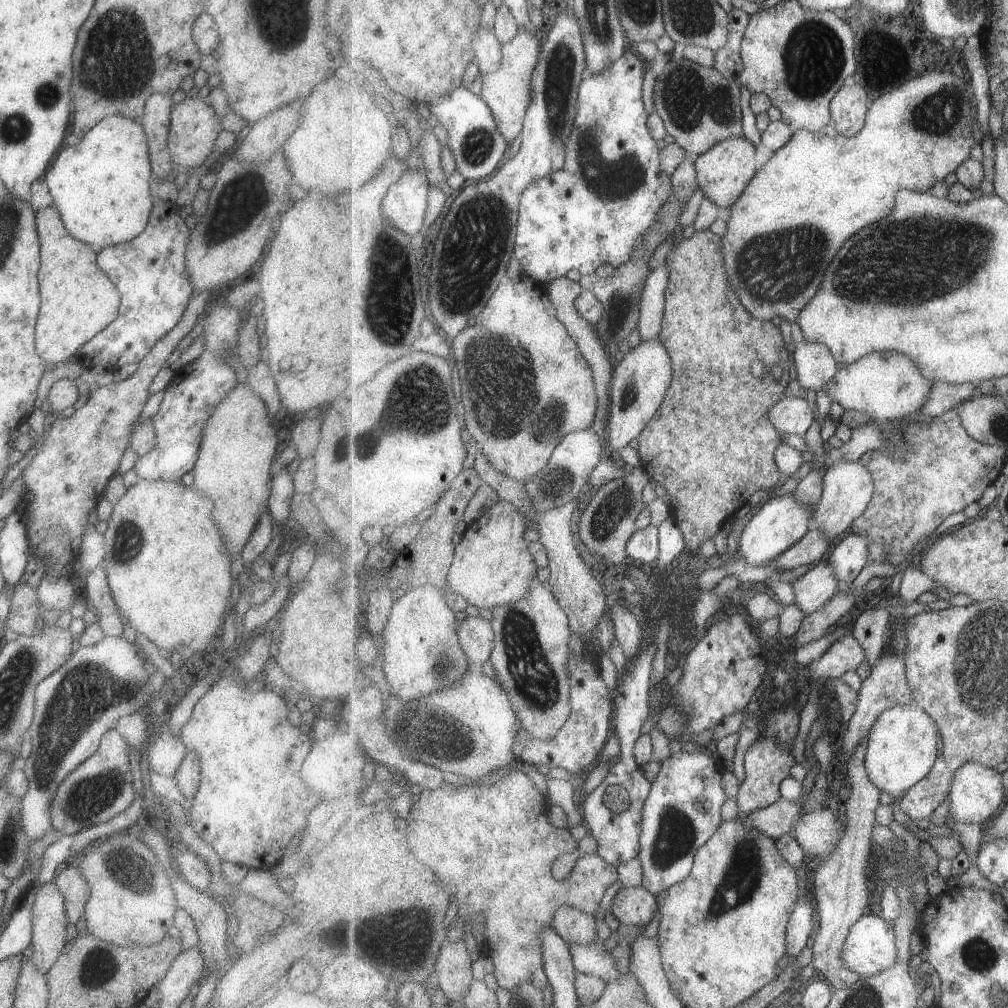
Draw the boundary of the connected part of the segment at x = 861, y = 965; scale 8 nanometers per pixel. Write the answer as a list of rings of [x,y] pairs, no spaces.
[[[868,911],[851,927],[844,944],[843,965],[858,972],[863,978],[881,974],[885,969],[895,966],[898,959],[898,940],[894,928],[887,919],[874,916]]]

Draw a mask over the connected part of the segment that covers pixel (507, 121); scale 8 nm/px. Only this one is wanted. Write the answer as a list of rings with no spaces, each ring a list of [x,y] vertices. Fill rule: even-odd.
[[[520,26],[515,38],[504,44],[504,57],[499,70],[487,74],[481,73],[483,85],[480,95],[494,112],[499,130],[508,142],[517,139],[524,129],[526,114],[532,105],[532,80],[535,67],[540,61],[541,44],[541,33],[533,35],[528,29]]]

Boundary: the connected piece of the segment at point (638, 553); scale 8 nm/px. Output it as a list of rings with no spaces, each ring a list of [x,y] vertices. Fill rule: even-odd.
[[[649,524],[636,530],[629,539],[627,552],[631,559],[640,563],[656,561],[660,555],[660,528]]]

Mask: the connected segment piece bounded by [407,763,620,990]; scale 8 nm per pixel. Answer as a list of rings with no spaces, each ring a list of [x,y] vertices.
[[[511,763],[503,773],[491,780],[459,786],[444,782],[435,790],[422,789],[407,819],[411,848],[419,852],[419,860],[423,860],[423,864],[431,864],[431,868],[435,868],[435,876],[439,876],[443,884],[449,880],[455,882],[453,890],[457,886],[453,898],[459,924],[470,929],[477,916],[485,918],[482,953],[492,958],[495,966],[493,974],[505,990],[514,989],[519,983],[531,983],[545,990],[550,980],[544,967],[542,931],[553,928],[553,916],[562,906],[577,907],[598,916],[603,894],[613,882],[620,880],[618,867],[597,853],[578,857],[570,875],[565,879],[557,880],[553,876],[553,862],[561,854],[577,850],[579,841],[571,836],[569,829],[557,828],[549,822],[549,807],[544,794],[531,777],[521,769],[515,769]]]

